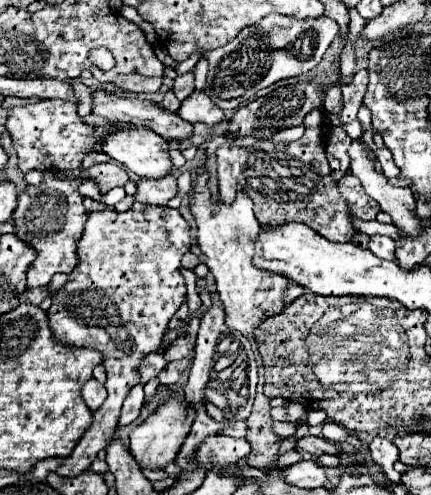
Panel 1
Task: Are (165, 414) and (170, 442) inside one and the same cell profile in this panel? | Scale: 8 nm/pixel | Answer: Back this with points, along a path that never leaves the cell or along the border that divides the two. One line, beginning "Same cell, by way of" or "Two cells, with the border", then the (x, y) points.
Same cell, by way of (160, 432)

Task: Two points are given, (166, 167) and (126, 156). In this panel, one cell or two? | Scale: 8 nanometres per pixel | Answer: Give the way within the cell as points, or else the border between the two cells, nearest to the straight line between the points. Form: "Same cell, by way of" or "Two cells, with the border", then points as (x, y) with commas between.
Same cell, by way of (133, 161)

